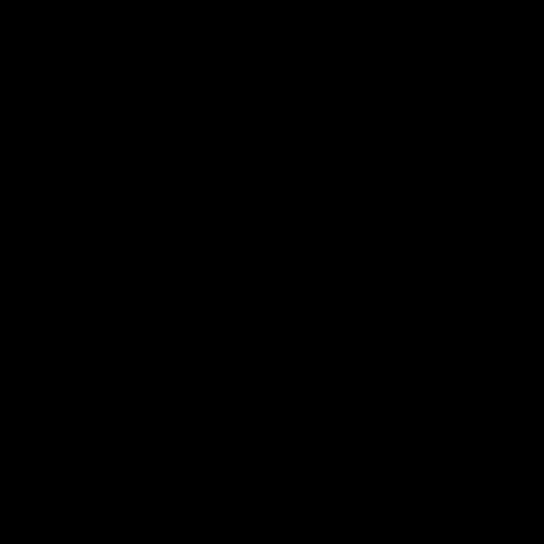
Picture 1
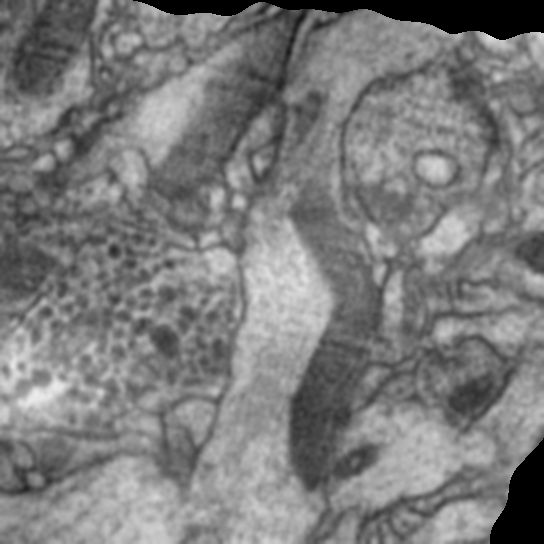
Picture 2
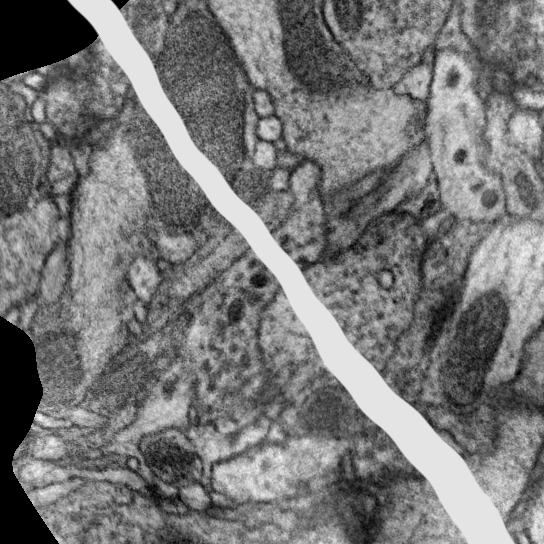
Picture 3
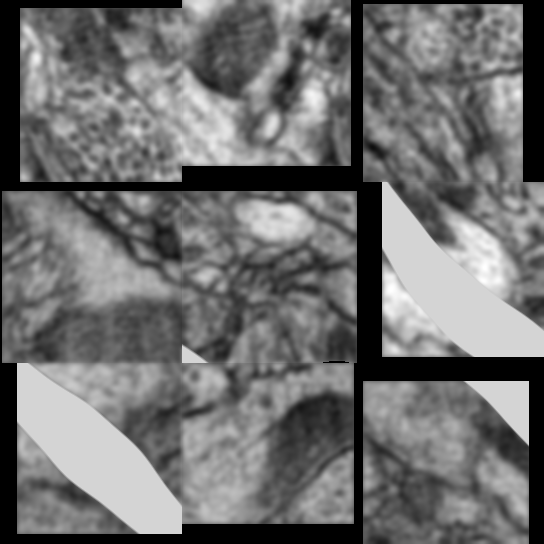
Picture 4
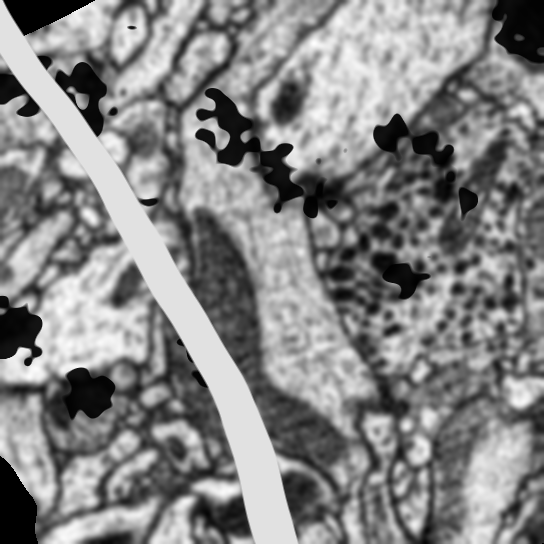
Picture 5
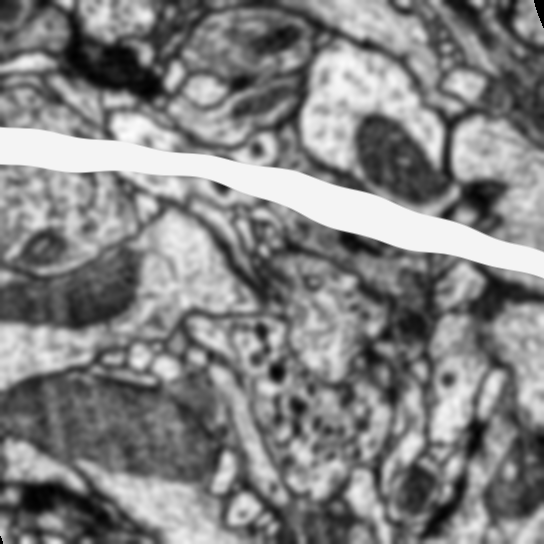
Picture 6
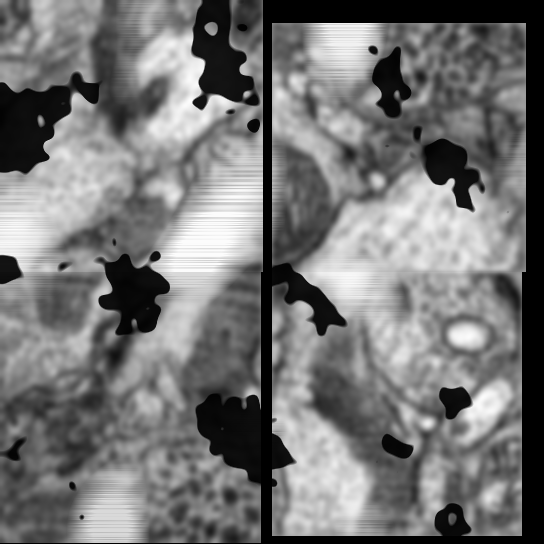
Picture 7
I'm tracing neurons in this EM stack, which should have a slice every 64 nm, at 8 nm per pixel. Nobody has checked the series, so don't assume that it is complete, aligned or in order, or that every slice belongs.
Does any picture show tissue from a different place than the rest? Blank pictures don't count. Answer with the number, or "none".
none

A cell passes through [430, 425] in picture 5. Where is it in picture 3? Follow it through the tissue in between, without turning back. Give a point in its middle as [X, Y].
[267, 154]

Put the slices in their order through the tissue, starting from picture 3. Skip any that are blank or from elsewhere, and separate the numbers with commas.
3, 6, 4, 7, 2, 5

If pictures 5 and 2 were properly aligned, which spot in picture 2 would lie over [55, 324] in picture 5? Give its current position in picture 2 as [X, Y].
[439, 458]

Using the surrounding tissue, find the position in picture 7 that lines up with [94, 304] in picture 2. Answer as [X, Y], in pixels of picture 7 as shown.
[164, 515]

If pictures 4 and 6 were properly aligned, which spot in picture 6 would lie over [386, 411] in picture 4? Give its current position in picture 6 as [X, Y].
[524, 181]

